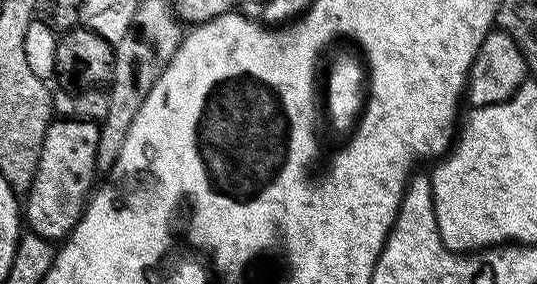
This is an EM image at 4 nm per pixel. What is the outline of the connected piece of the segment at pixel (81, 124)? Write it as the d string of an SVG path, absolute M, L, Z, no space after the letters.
M79 117L50 121L47 135L43 135L43 151L39 151L35 179L23 201L23 221L29 224L26 225L28 232L61 243L77 226L99 177L97 152L100 130L98 122Z

